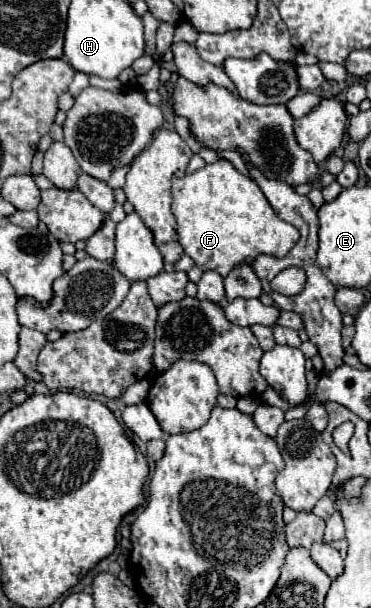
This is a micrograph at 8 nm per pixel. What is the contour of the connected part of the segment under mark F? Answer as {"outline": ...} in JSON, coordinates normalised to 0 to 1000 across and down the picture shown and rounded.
{"outline":[[[588,262],[491,294],[469,294],[464,324],[485,403],[544,446],[582,446],[609,456],[631,439],[679,433],[695,419],[765,423],[809,390],[798,373],[733,347],[701,308],[636,281],[609,262]]]}

